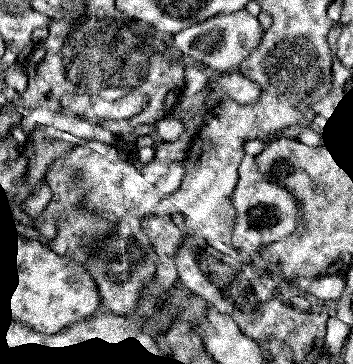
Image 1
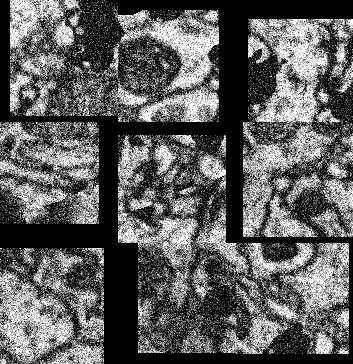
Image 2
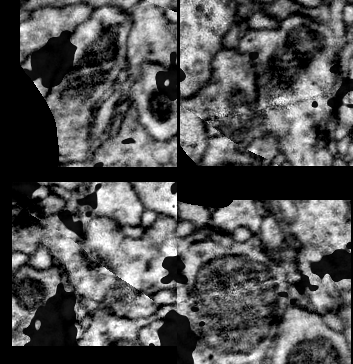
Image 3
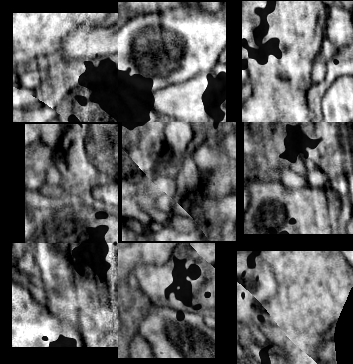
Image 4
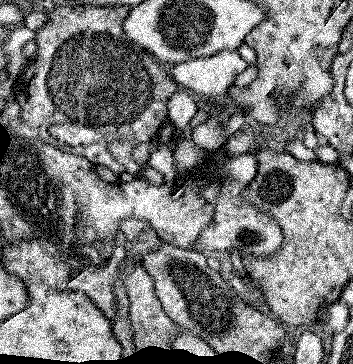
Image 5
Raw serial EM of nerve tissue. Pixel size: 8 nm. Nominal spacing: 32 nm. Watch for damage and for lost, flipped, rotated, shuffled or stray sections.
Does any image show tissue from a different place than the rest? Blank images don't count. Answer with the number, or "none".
none

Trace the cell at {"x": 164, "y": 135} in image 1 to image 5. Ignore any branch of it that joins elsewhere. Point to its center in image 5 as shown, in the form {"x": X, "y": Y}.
{"x": 162, "y": 161}

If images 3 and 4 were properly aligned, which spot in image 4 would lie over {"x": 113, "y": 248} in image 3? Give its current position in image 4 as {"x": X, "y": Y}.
{"x": 261, "y": 109}

